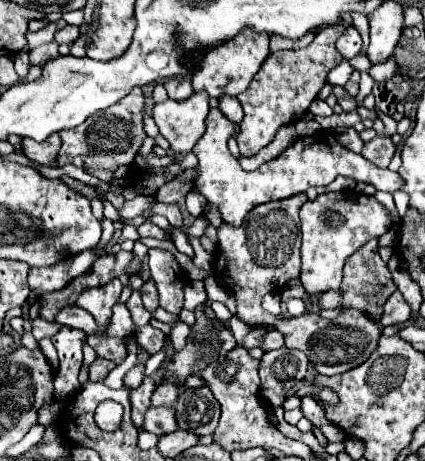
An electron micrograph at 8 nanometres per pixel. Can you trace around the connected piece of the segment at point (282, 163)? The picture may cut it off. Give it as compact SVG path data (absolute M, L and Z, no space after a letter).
M214 108L206 118L206 134L198 140L198 144L192 150L198 156L198 166L196 166L198 178L194 180L194 186L206 196L208 204L220 208L222 220L232 226L242 224L244 216L258 204L296 196L300 192L306 192L310 186L328 186L330 182L336 180L336 176L350 176L358 182L372 184L376 190L384 190L384 192L396 192L402 188L402 178L398 172L392 172L388 168L386 170L376 168L360 154L350 152L336 140L334 132L326 132L326 138L312 136L312 138L296 140L276 160L262 164L254 172L244 172L238 160L230 154L228 138L232 134L234 134L234 124L218 108Z

